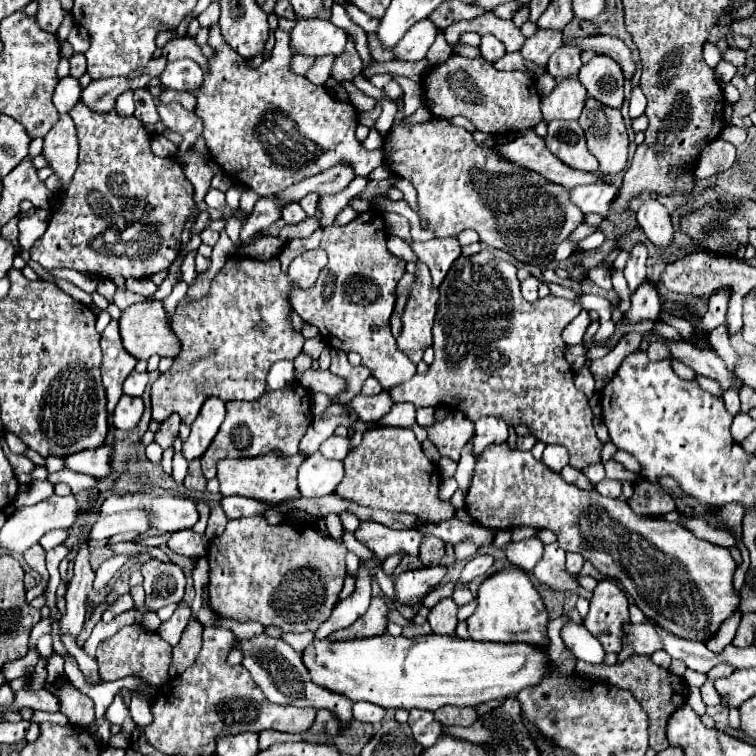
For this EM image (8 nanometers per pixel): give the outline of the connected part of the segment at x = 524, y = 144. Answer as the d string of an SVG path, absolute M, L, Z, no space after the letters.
M523 130L513 142L497 148L507 160L519 162L519 166L527 166L529 170L535 170L537 174L543 174L547 180L565 188L605 182L605 178L597 172L581 172L563 164L557 156L549 152L545 140L539 138L535 130Z

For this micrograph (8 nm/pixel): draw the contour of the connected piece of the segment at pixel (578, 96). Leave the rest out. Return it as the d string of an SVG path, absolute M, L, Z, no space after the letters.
M567 78L555 86L555 90L541 100L543 120L577 120L583 104L585 104L587 90L579 84L577 78Z

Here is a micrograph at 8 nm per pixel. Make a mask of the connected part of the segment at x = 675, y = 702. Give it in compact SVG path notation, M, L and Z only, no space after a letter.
M629 656L623 664L615 664L615 666L605 666L604 663L595 666L595 664L587 664L587 662L577 662L577 674L629 690L635 696L635 700L641 704L641 708L649 714L649 746L657 752L669 748L669 740L665 734L667 720L687 700L689 686L683 676L677 676L671 670L653 664L649 656Z

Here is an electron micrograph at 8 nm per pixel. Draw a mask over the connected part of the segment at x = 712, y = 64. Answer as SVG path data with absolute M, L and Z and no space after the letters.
M707 42L705 44L705 62L709 64L709 68L717 68L717 64L721 62L721 54L719 54L719 50L717 50L717 46L715 44L711 44L711 42Z

